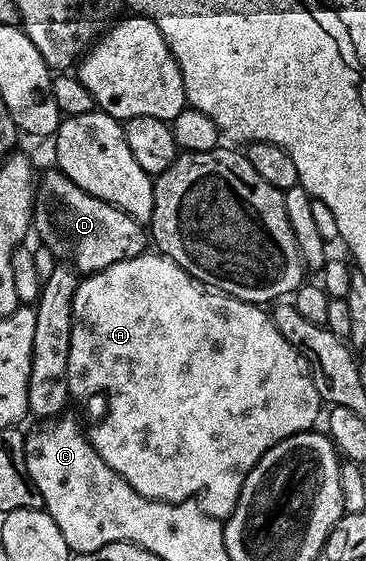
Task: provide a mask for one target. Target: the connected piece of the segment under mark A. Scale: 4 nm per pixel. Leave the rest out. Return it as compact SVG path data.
M144 252L144 253L142 253L142 254L139 254L139 255L137 255L137 256L136 256L136 257L131 257L131 258L130 258L130 259L129 259L129 260L123 260L123 261L118 261L118 262L117 262L117 264L111 264L111 265L110 265L110 266L109 266L109 268L107 268L107 269L101 269L101 270L99 270L99 271L98 271L98 272L97 272L97 273L95 273L95 274L91 274L91 275L86 275L86 276L85 276L85 277L84 277L84 278L83 278L83 279L82 279L82 280L81 280L81 281L80 281L80 284L79 284L79 286L78 286L78 290L77 290L77 292L76 292L76 293L75 293L75 294L74 294L74 304L73 304L73 308L74 308L74 318L75 318L75 320L74 320L74 326L73 326L73 337L72 337L72 339L71 339L71 341L70 341L70 360L69 360L69 372L68 372L68 373L67 373L67 383L68 383L68 393L69 393L69 394L70 394L70 395L71 395L71 396L72 396L72 397L75 397L75 396L77 396L77 397L79 397L79 398L85 398L85 397L87 397L87 396L89 396L89 395L91 395L91 394L97 394L97 393L99 393L99 392L100 392L100 391L101 391L101 390L103 390L103 391L104 391L104 392L105 392L105 393L107 393L107 415L105 415L105 416L104 416L104 418L103 418L103 419L101 419L101 420L100 420L100 422L99 422L99 426L95 426L95 427L93 427L93 428L92 428L92 430L89 430L89 437L90 437L90 440L91 440L91 443L92 443L92 444L93 444L93 448L94 448L94 449L95 449L95 451L96 451L96 452L97 452L97 456L101 456L101 460L105 460L105 461L106 461L106 462L107 462L107 463L108 463L108 464L109 464L109 468L113 468L113 472L117 472L117 473L118 473L118 474L120 474L120 476L122 476L122 478L123 478L123 479L124 479L124 480L125 480L125 481L127 481L127 482L128 482L128 484L130 484L130 486L131 486L131 487L133 487L133 489L135 489L135 490L136 490L136 491L137 491L137 492L141 492L141 496L145 496L145 497L146 497L146 498L155 498L155 499L157 499L157 500L158 500L158 502L186 502L186 501L188 501L188 500L197 500L197 501L198 501L198 503L199 503L199 506L200 506L200 507L201 507L201 509L202 509L202 510L203 510L203 511L204 511L204 512L205 512L205 513L207 513L207 514L208 514L208 515L209 515L209 516L213 516L213 517L214 517L214 518L217 518L217 519L220 519L220 520L225 520L225 519L226 519L226 518L228 518L228 517L229 517L229 515L231 515L231 513L232 513L232 512L233 512L233 508L234 508L234 507L235 507L235 505L236 505L236 504L237 504L237 500L238 500L238 499L239 499L239 497L240 497L240 496L241 496L241 488L242 488L242 487L243 487L243 485L244 485L244 484L245 484L245 480L246 480L246 479L247 479L247 477L248 477L248 476L249 476L249 472L253 472L253 468L254 468L254 467L255 467L255 465L256 465L256 464L257 464L257 460L261 460L261 456L265 456L265 452L269 452L269 448L273 448L273 447L274 447L274 446L275 446L275 445L276 445L276 444L277 444L277 443L279 443L279 442L283 442L283 441L285 441L285 440L286 440L286 438L288 438L288 437L289 437L289 436L293 436L293 435L294 435L294 434L303 434L303 433L304 433L304 432L305 432L305 431L306 431L306 430L310 430L310 429L312 429L312 427L314 427L314 426L315 426L315 425L316 425L316 424L315 424L315 423L314 423L314 422L315 422L315 421L317 421L317 420L318 420L318 418L319 418L319 421L320 421L320 418L321 418L321 410L320 410L320 414L319 414L319 406L320 406L320 407L321 407L321 399L320 399L320 396L319 396L319 393L318 393L318 392L317 392L317 388L316 388L316 387L315 387L315 385L314 385L314 384L313 384L313 380L312 380L312 379L311 379L311 369L309 369L309 367L307 367L307 362L306 362L306 360L305 360L305 359L304 359L304 358L303 358L303 357L302 357L302 356L300 356L300 354L299 354L299 353L298 353L298 352L297 352L297 348L293 348L293 344L289 344L289 340L285 340L285 336L281 336L281 332L277 332L277 324L273 324L273 320L272 320L272 319L271 319L271 315L270 315L270 313L268 313L268 311L267 311L267 310L266 310L266 309L265 309L265 308L264 308L264 307L261 307L261 306L260 306L260 305L259 305L259 304L258 304L258 303L253 303L253 302L247 302L247 301L243 301L243 300L237 300L237 299L236 299L236 298L235 298L235 297L229 297L229 295L227 295L227 294L222 294L222 293L220 293L220 292L219 292L219 291L213 291L213 290L211 290L211 289L209 289L209 288L208 288L208 287L205 287L205 286L203 286L203 284L202 284L202 283L199 283L199 282L198 282L198 280L197 280L197 279L196 279L196 278L195 278L195 277L191 277L191 276L189 276L189 274L188 274L188 273L187 273L187 272L185 272L185 270L184 270L184 269L183 269L183 268L181 268L181 267L180 267L180 266L179 266L179 265L177 265L177 263L176 263L176 262L175 262L175 261L173 261L173 260L172 260L172 259L171 259L171 258L167 258L167 257L165 257L165 256L164 256L164 255L163 255L163 254L161 254L161 253L158 253L158 252Z

